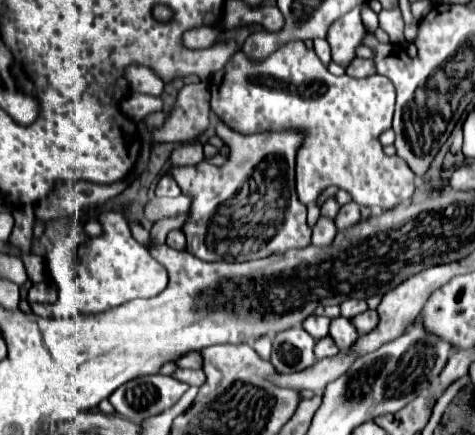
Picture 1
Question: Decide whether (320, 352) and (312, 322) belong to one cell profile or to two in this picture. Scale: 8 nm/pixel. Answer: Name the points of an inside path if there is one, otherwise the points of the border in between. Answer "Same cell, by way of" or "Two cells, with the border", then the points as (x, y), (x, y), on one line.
Two cells, with the border (316, 341), (322, 340), (323, 338), (326, 338), (329, 335)

